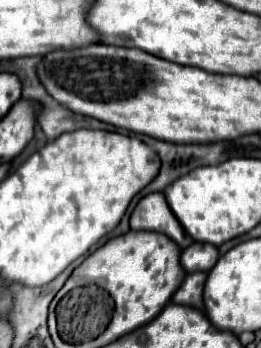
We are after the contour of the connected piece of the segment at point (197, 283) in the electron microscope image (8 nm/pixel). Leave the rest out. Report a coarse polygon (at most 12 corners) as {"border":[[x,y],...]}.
{"border":[[187,273],[171,301],[203,309],[207,273]]}

